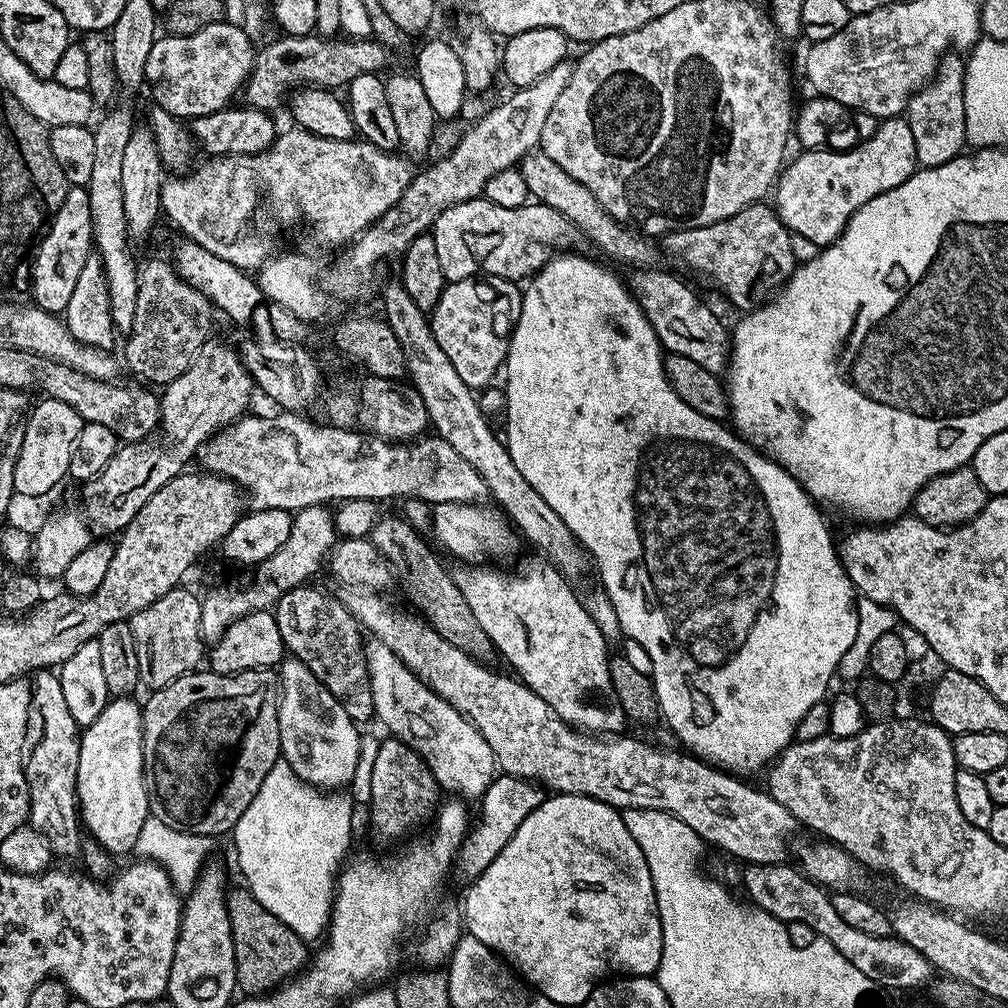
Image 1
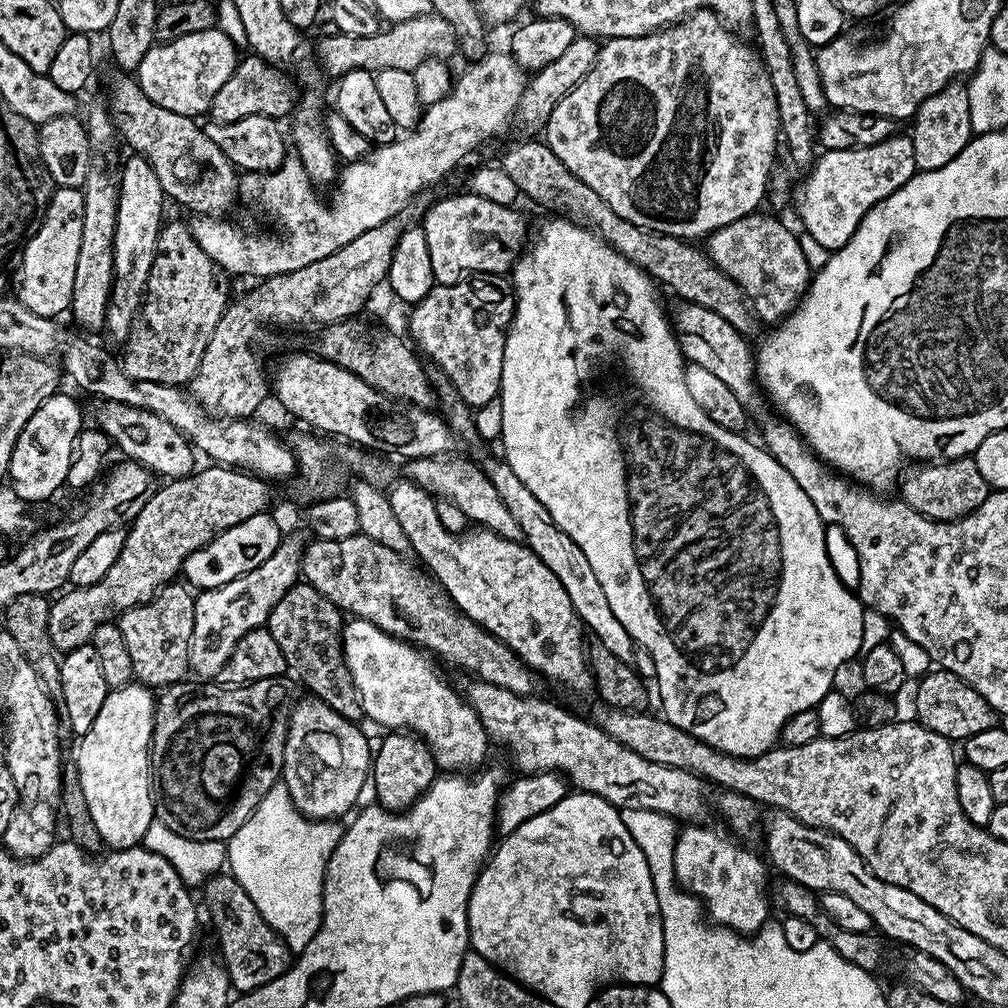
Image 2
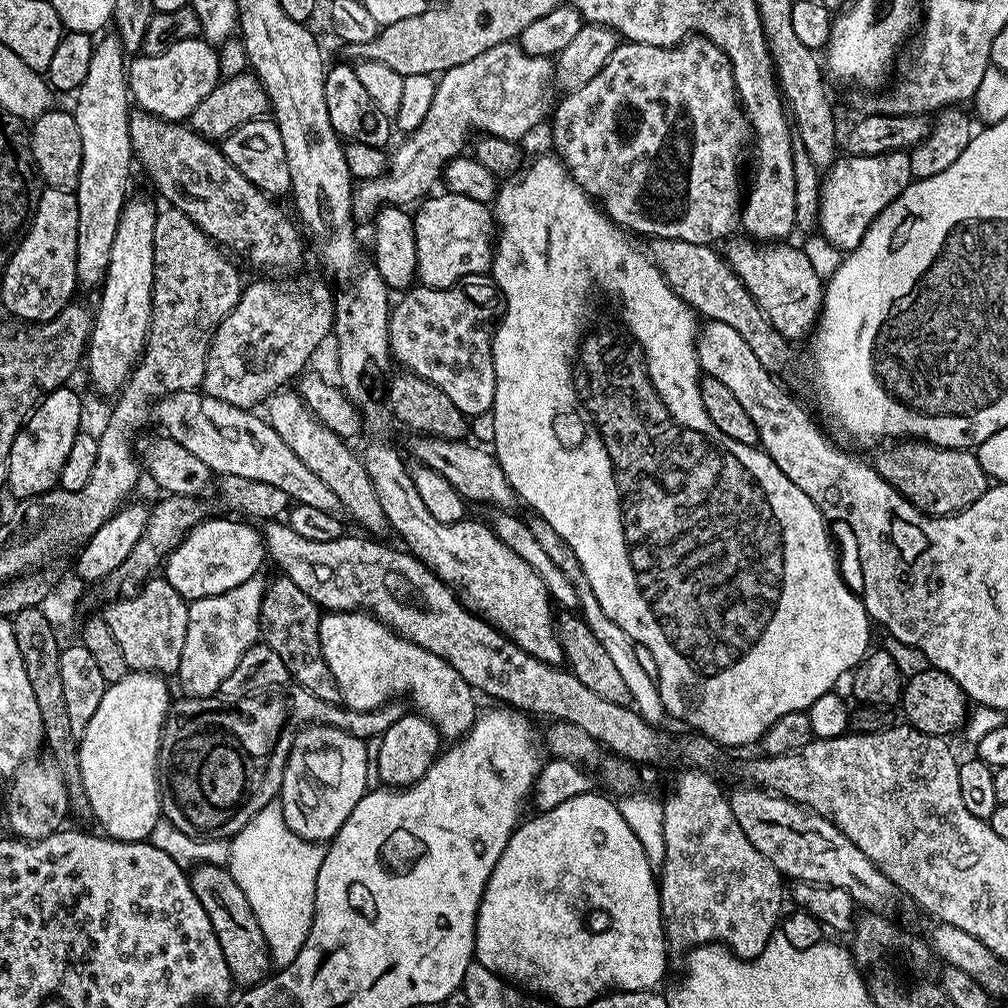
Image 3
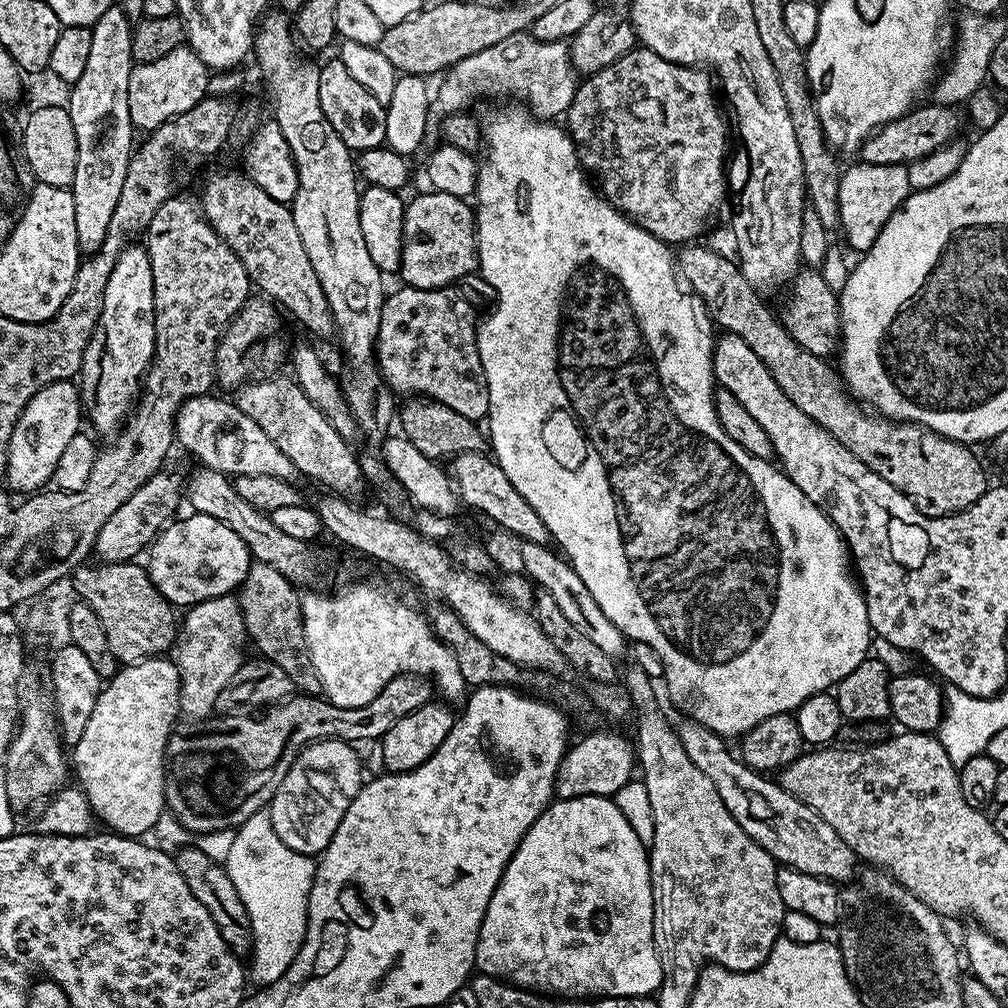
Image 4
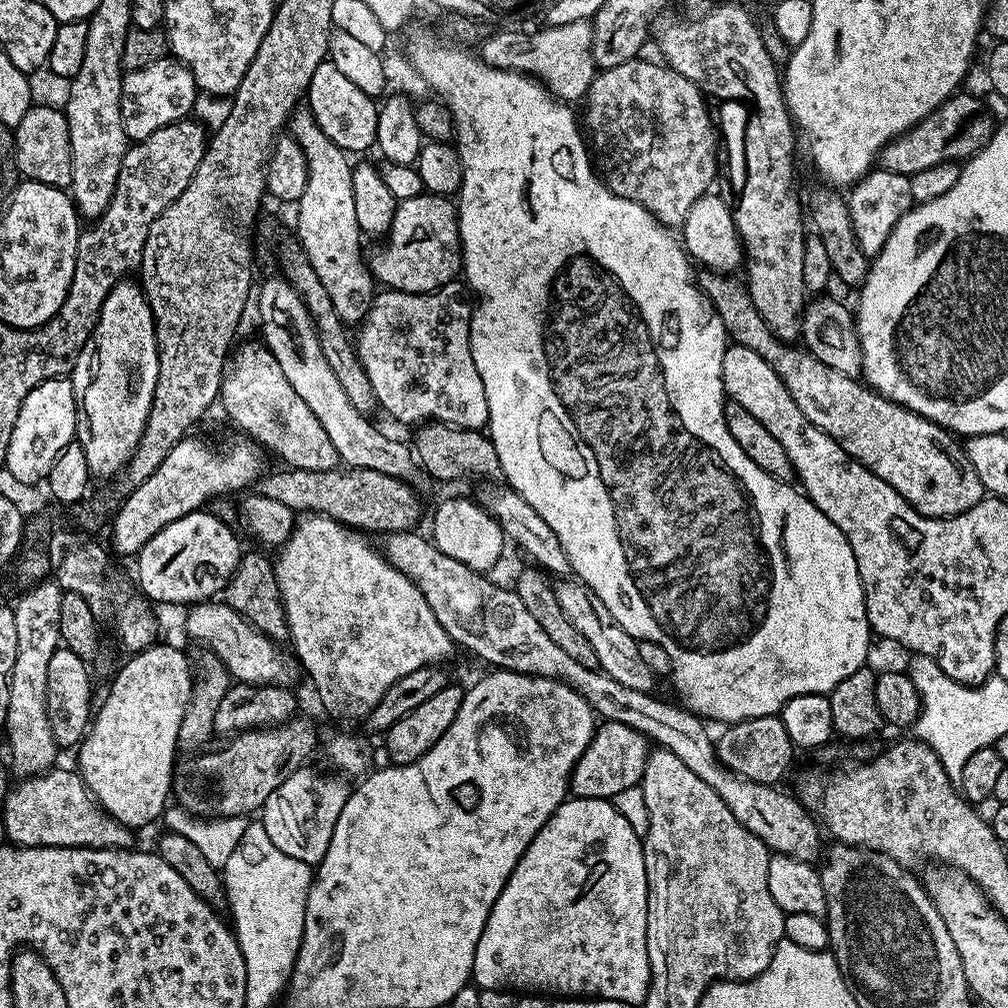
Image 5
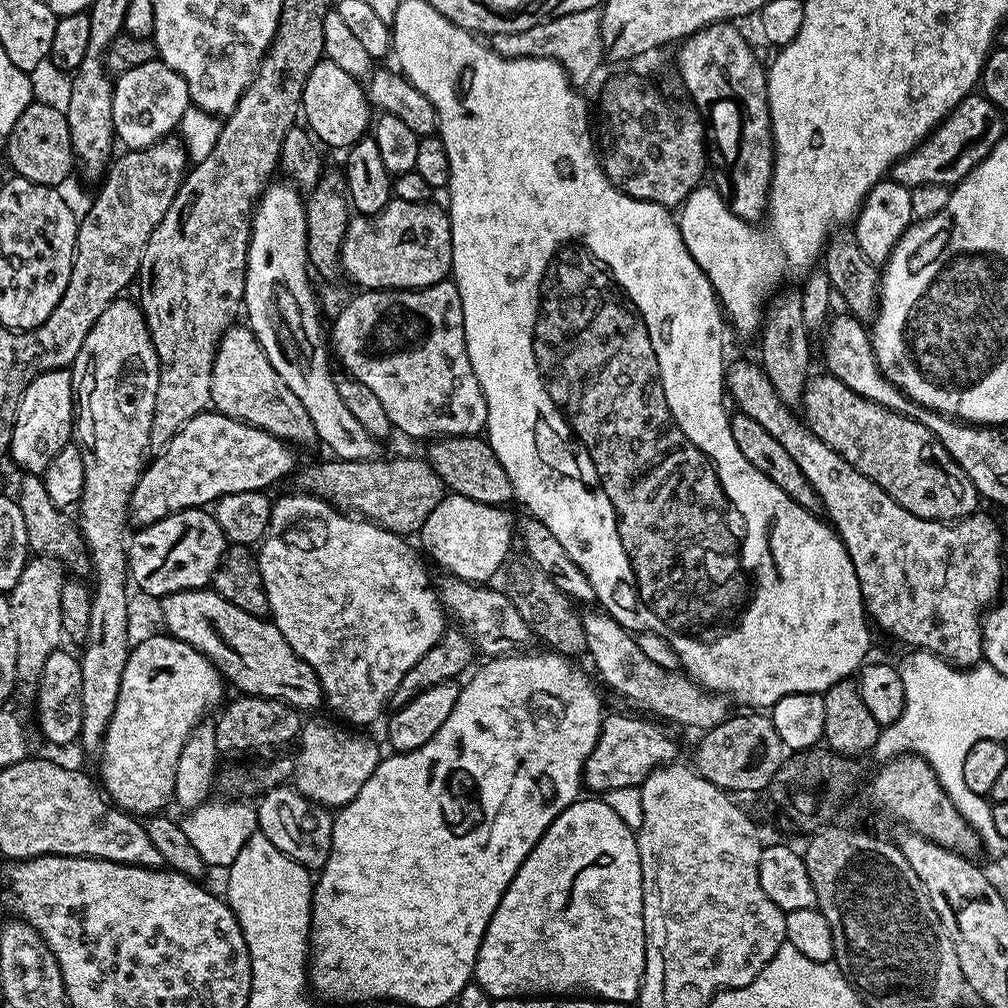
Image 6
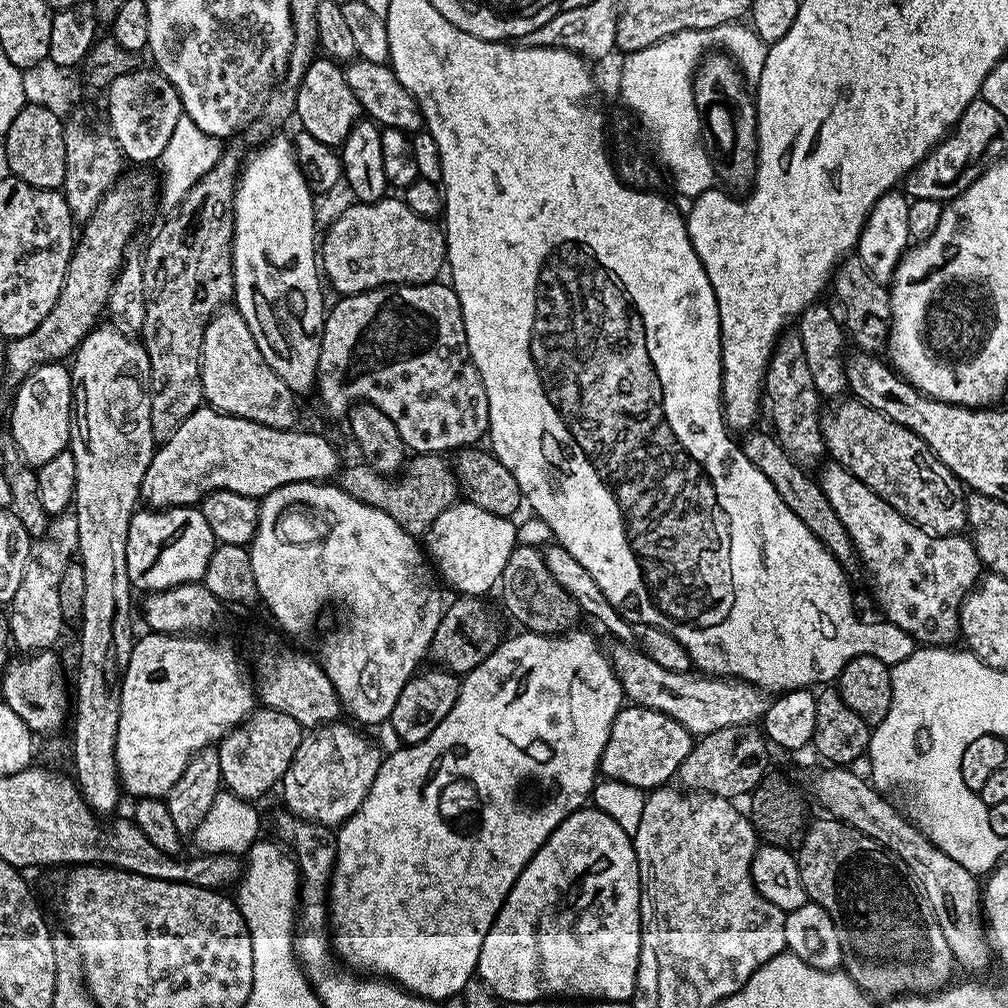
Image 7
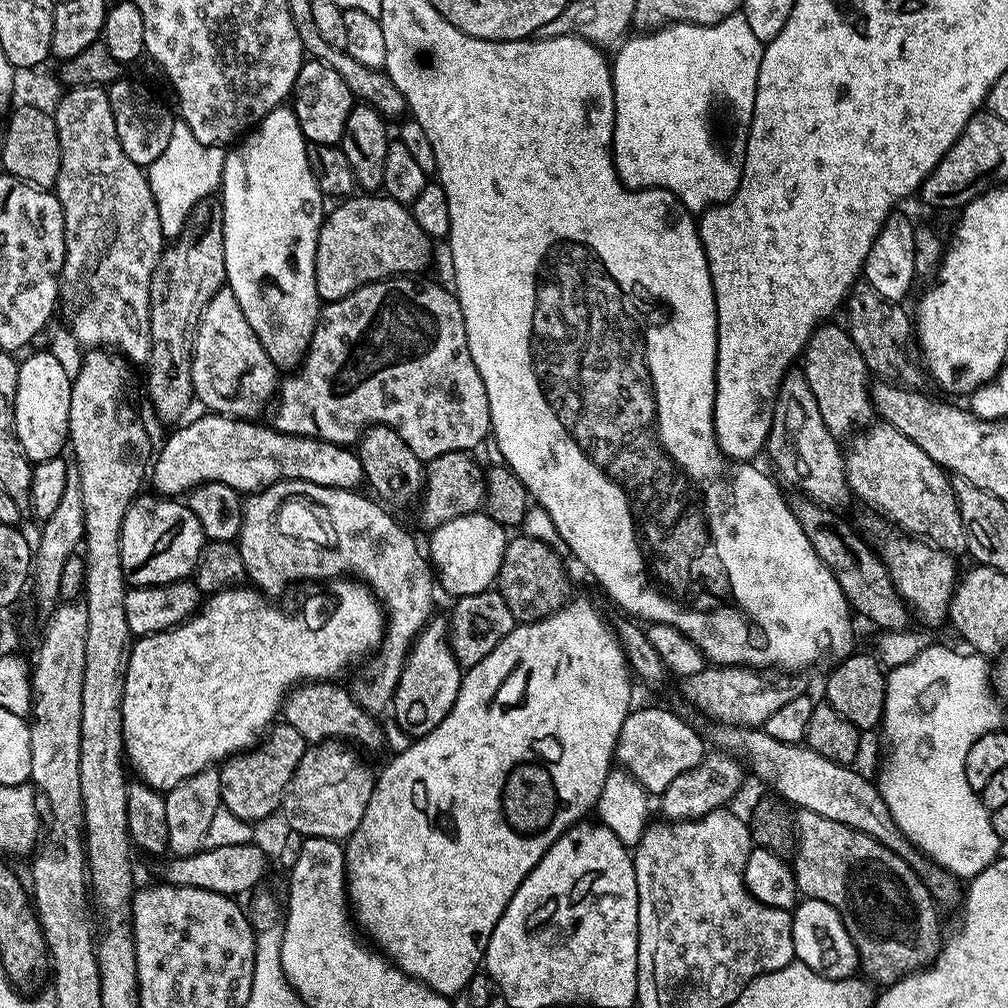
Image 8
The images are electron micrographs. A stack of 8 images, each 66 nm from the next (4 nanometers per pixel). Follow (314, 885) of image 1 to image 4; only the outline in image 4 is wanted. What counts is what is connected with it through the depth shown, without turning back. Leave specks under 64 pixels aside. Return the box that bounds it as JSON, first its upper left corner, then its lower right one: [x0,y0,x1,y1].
[226,811,317,986]

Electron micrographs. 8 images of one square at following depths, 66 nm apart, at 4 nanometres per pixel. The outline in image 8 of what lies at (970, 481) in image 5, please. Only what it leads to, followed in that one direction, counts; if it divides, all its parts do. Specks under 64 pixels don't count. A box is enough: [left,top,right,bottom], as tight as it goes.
[844,422,968,554]

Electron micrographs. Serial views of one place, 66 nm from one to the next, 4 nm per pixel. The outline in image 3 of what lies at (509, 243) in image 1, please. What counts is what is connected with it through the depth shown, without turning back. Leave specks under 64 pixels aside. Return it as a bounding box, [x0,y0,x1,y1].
[412,190,493,288]

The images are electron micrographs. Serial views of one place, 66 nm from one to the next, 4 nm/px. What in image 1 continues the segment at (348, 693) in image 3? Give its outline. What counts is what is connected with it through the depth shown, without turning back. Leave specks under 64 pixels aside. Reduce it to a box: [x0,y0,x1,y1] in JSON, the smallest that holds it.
[365,638,498,801]

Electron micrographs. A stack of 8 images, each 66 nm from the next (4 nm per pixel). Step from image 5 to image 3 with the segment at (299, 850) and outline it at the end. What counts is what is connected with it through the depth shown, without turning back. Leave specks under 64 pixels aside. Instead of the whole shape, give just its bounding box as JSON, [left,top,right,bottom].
[278,722,370,842]

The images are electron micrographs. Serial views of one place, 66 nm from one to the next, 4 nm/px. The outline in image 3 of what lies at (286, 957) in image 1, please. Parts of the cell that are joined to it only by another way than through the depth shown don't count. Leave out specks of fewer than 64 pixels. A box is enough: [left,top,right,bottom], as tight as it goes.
[190,864,273,986]

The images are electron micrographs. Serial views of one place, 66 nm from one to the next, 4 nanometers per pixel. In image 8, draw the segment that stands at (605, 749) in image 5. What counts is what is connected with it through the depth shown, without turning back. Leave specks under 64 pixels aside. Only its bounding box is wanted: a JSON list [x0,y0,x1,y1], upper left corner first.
[614,708,706,794]

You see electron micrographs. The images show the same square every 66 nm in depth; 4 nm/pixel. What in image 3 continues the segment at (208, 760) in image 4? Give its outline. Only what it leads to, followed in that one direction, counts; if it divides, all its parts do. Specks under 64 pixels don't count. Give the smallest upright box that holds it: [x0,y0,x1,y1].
[158,690,406,840]

